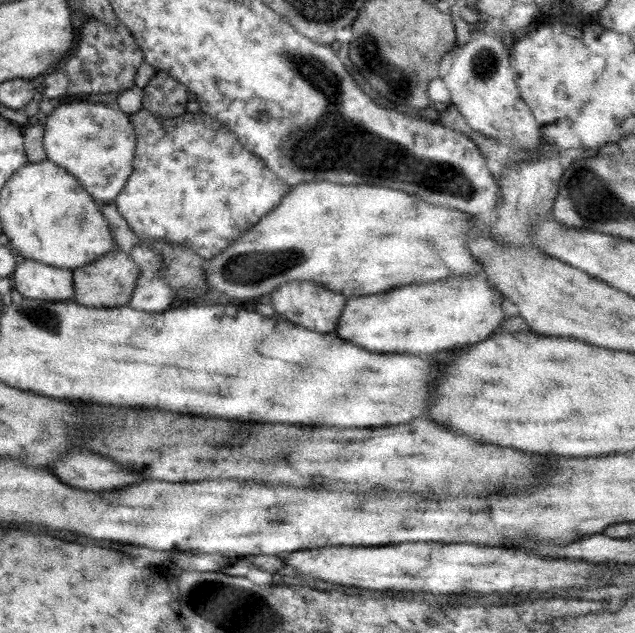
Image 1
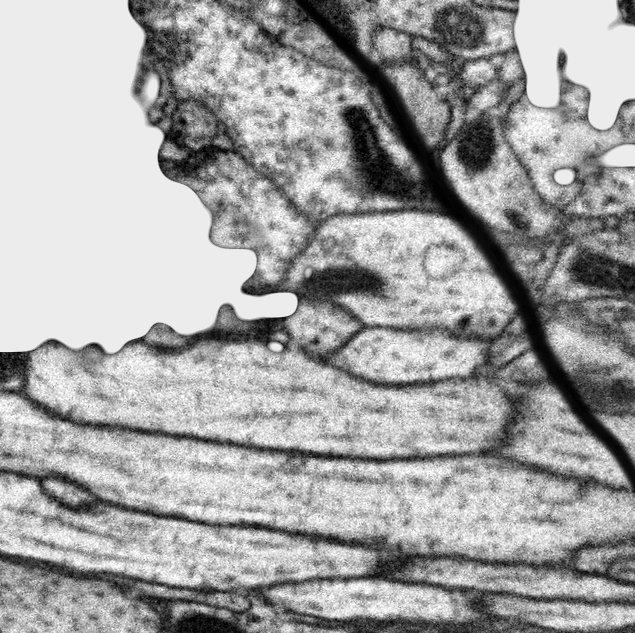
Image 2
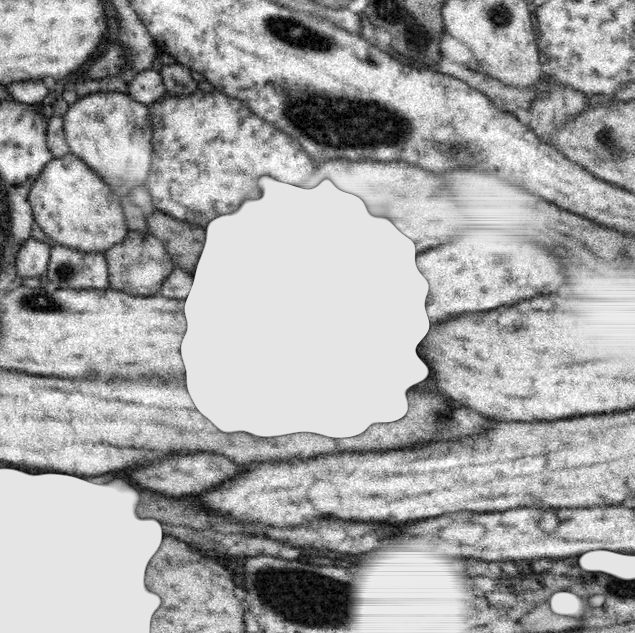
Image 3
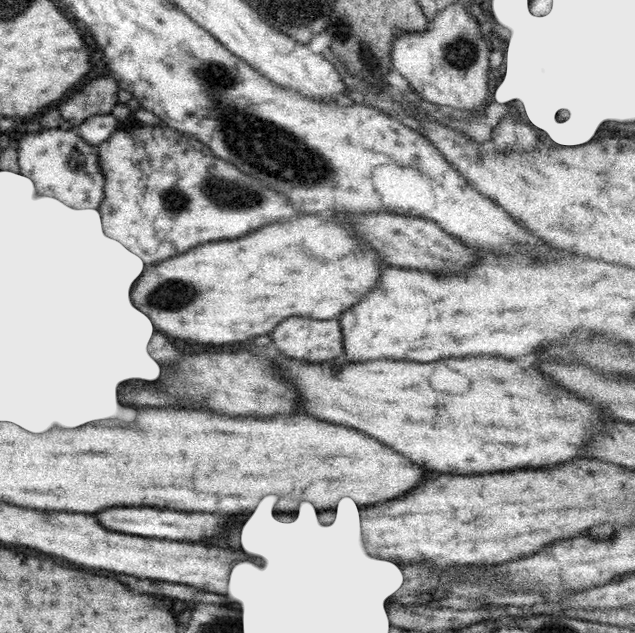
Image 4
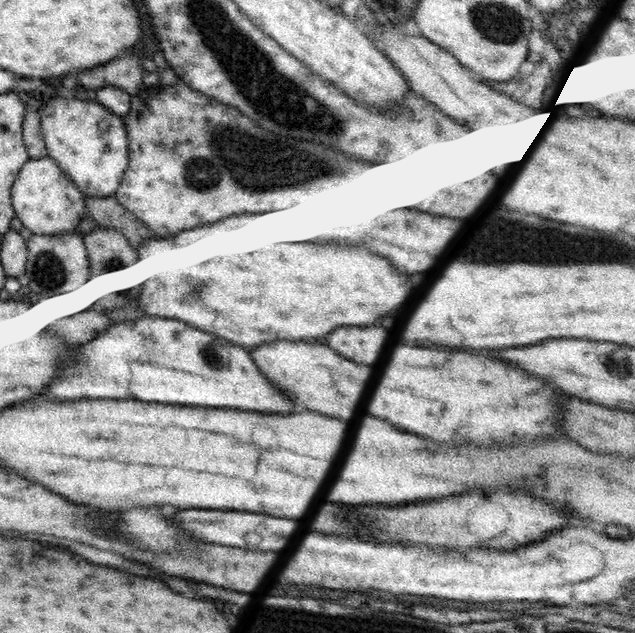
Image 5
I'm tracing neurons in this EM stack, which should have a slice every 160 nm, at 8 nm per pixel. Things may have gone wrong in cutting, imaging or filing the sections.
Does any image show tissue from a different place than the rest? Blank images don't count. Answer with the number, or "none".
none

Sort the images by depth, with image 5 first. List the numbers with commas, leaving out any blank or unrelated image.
5, 4, 3, 1, 2

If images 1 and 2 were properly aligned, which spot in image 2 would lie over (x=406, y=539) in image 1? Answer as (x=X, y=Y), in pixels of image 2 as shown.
(x=416, y=577)

